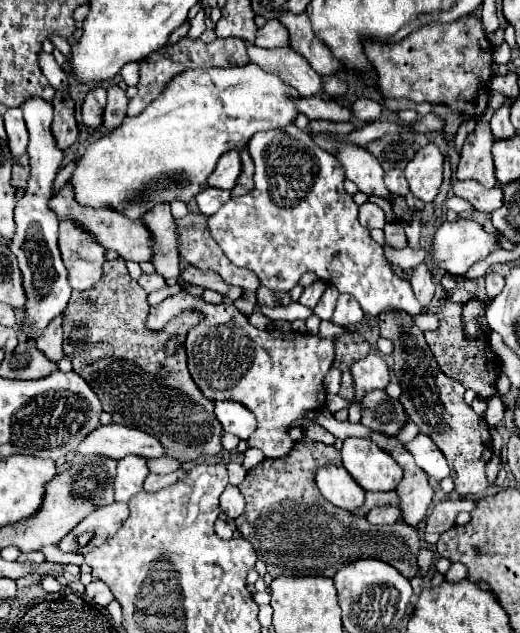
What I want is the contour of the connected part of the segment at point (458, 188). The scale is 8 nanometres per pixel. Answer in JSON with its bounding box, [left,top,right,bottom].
[453,180,503,212]

